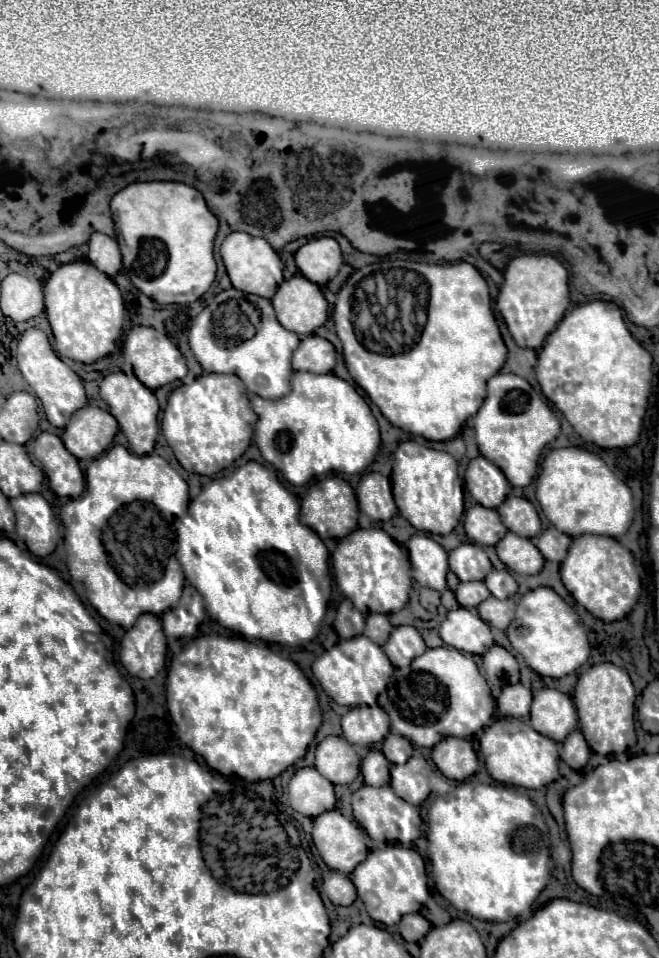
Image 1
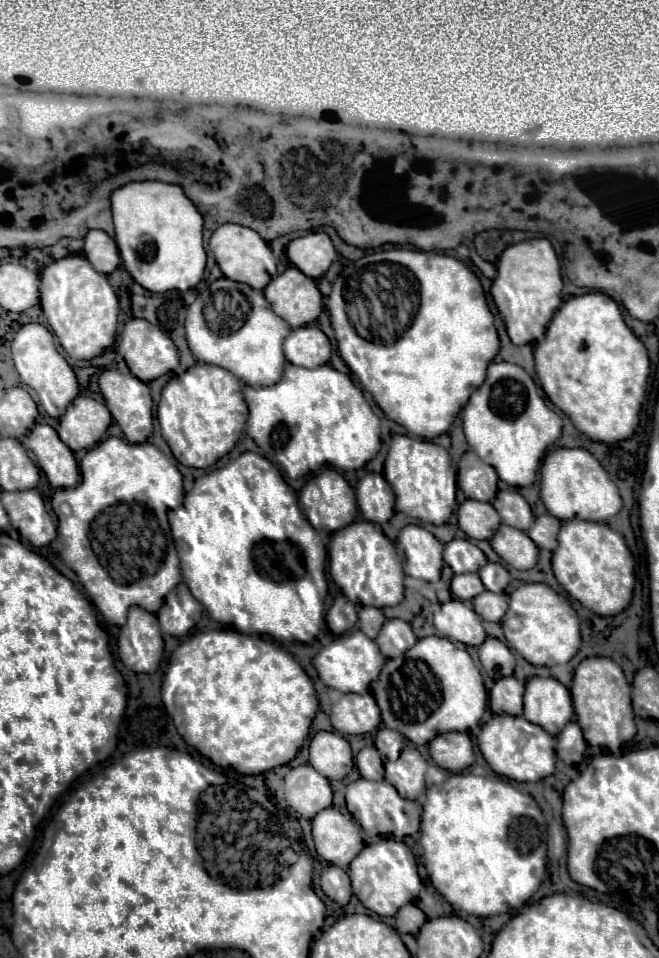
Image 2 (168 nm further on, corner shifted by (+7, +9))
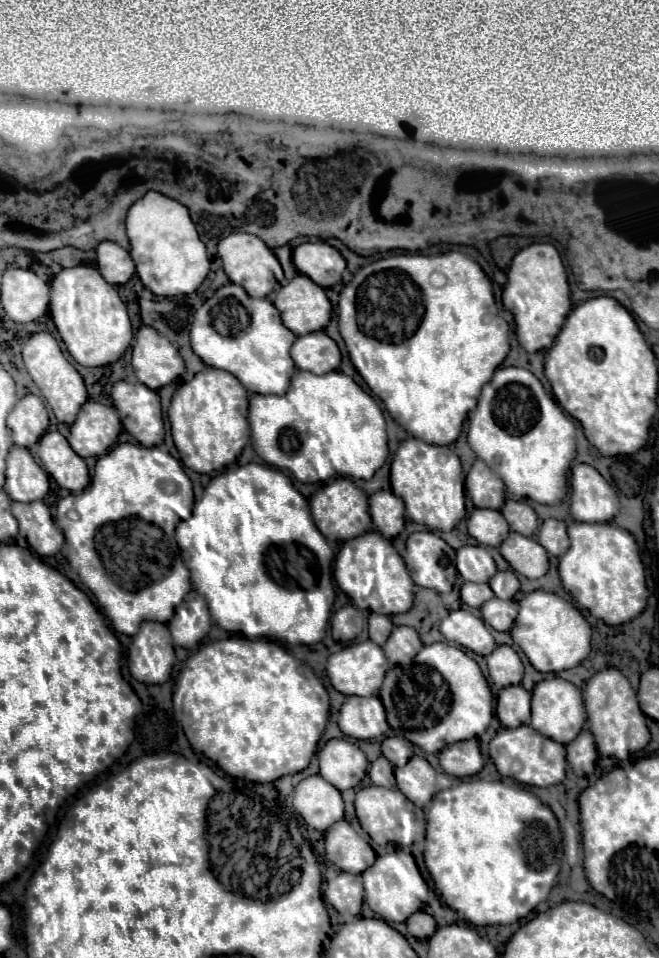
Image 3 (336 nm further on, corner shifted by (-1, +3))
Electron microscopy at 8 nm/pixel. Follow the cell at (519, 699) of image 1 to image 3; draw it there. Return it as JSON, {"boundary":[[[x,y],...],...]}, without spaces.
{"boundary":[[[521,686],[503,688],[497,696],[497,718],[505,728],[517,728],[529,724],[531,694]]]}

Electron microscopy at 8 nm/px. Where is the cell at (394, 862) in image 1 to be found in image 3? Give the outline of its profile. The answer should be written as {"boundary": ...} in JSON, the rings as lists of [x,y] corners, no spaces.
{"boundary":[[[403,850],[377,856],[375,864],[369,866],[361,876],[365,884],[365,902],[377,916],[381,916],[387,922],[405,922],[413,912],[417,912],[427,902],[430,893],[415,864],[415,858]]]}

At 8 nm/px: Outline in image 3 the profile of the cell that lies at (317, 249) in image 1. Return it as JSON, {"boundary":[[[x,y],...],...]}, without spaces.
{"boundary":[[[305,242],[293,250],[293,264],[315,284],[331,288],[341,280],[345,258],[327,242]]]}

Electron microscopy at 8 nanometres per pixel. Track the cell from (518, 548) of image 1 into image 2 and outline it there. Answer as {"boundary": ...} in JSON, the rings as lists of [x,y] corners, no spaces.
{"boundary":[[[501,524],[497,534],[489,540],[493,550],[513,568],[531,570],[537,564],[539,548],[535,542],[521,530]]]}

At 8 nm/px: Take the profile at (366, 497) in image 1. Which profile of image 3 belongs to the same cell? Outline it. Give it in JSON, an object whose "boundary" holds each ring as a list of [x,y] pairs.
{"boundary":[[[379,490],[369,496],[369,514],[385,538],[395,538],[405,528],[405,504],[391,490]]]}

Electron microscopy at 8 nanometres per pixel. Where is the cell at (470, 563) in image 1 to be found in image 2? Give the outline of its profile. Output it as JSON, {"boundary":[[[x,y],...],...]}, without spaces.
{"boundary":[[[455,538],[445,544],[443,560],[453,568],[455,574],[477,572],[481,566],[487,564],[485,554],[473,542],[461,538]]]}

